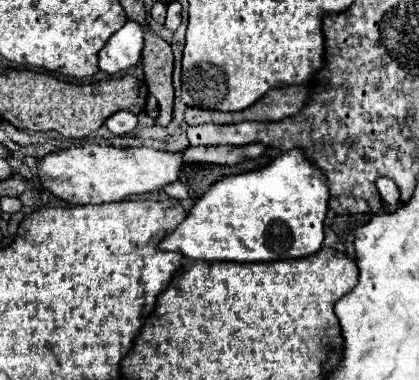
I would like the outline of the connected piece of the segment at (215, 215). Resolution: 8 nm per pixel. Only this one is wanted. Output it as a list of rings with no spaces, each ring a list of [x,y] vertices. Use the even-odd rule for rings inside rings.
[[[290,150],[262,170],[216,182],[196,200],[184,222],[164,236],[160,250],[180,252],[194,260],[270,262],[304,258],[322,248],[326,212],[328,186],[324,174],[306,160],[304,152]]]

